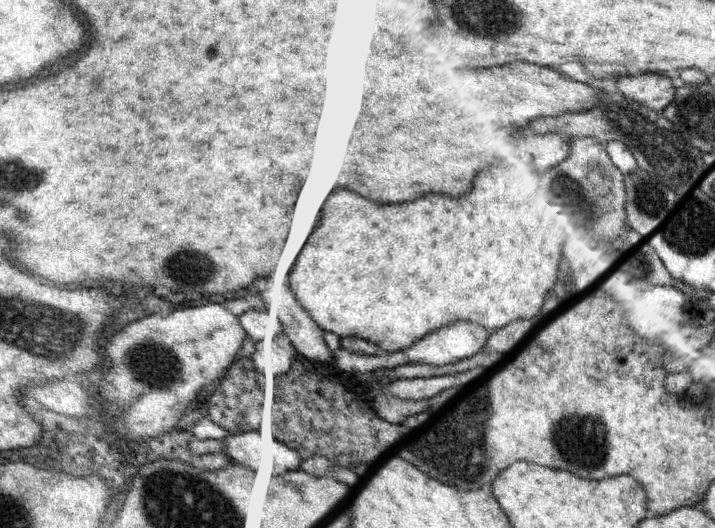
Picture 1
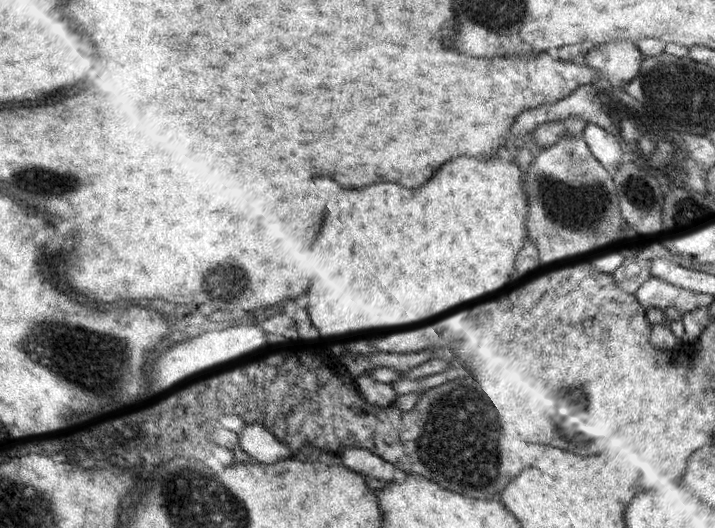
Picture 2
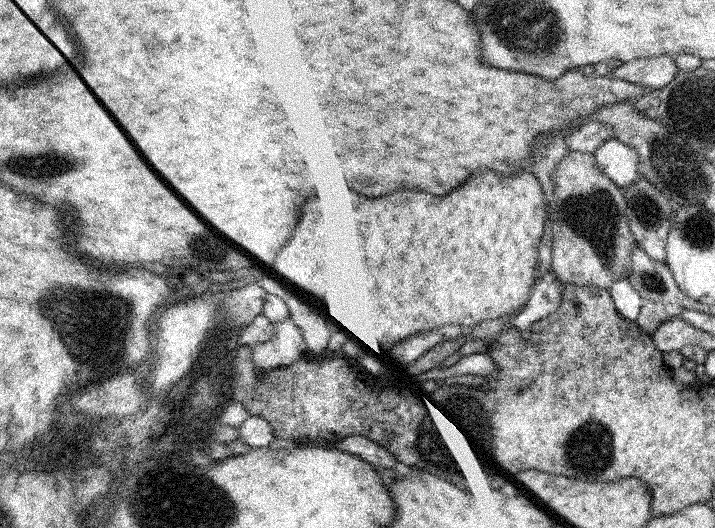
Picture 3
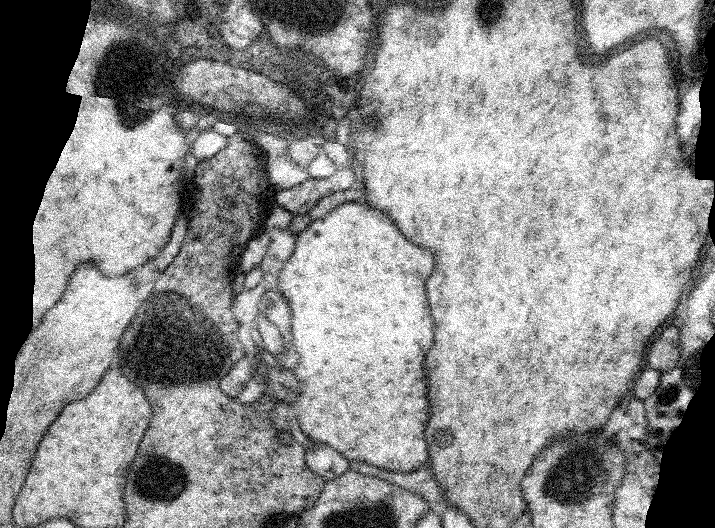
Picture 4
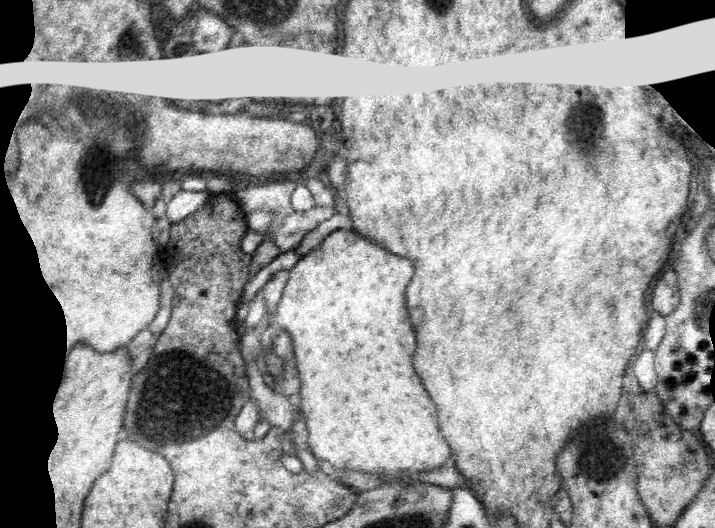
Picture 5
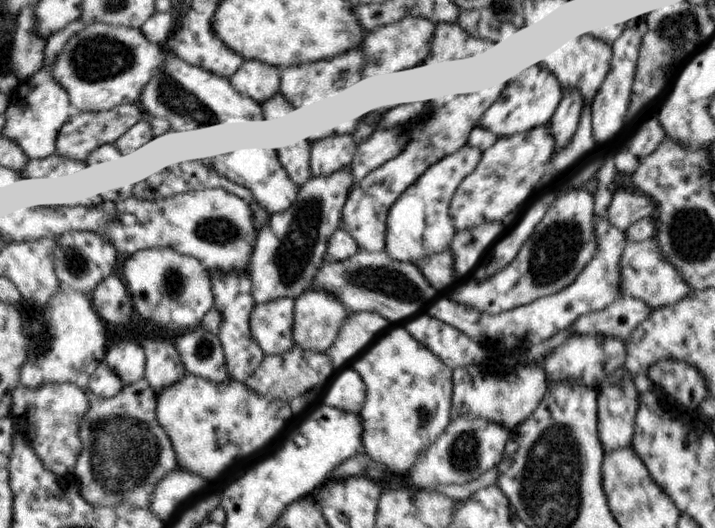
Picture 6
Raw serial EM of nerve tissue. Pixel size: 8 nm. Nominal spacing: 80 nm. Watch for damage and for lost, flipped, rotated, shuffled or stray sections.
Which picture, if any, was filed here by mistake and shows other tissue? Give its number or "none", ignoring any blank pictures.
6

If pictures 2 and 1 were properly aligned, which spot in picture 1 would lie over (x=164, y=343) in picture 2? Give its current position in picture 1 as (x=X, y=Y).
(x=135, y=321)

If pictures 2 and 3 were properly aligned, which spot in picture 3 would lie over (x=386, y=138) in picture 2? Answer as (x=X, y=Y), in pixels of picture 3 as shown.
(x=397, y=145)

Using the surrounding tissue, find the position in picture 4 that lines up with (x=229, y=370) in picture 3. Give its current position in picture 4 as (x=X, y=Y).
(x=255, y=110)

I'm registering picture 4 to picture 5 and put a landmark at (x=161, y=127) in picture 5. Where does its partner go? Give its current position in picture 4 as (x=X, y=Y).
(x=180, y=69)

